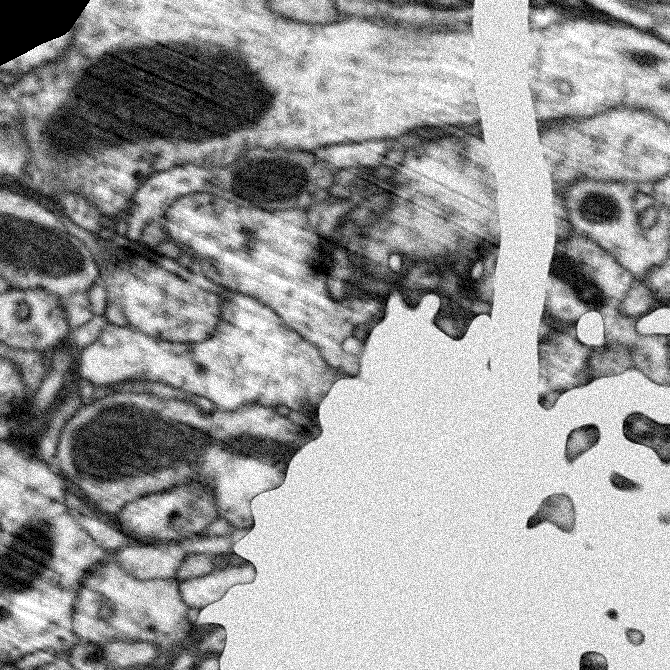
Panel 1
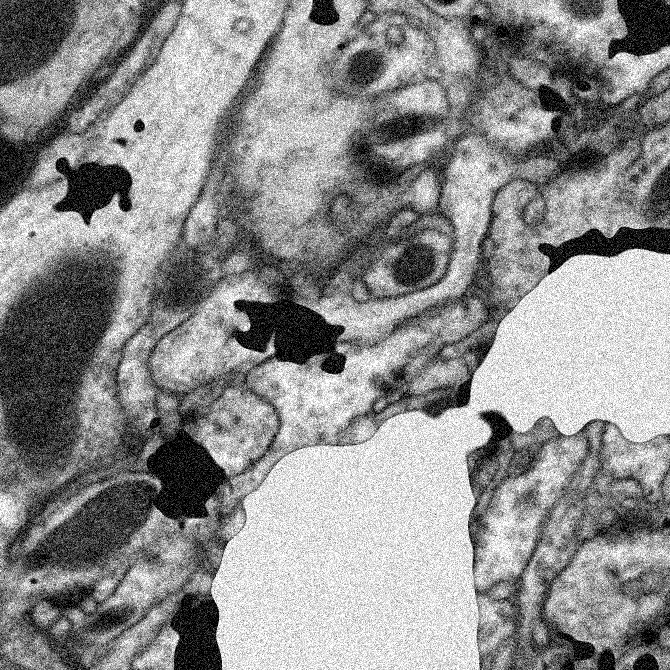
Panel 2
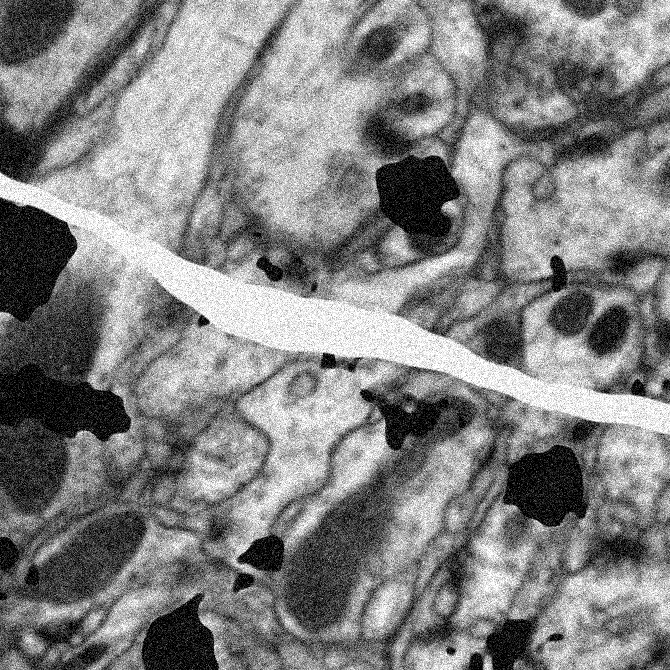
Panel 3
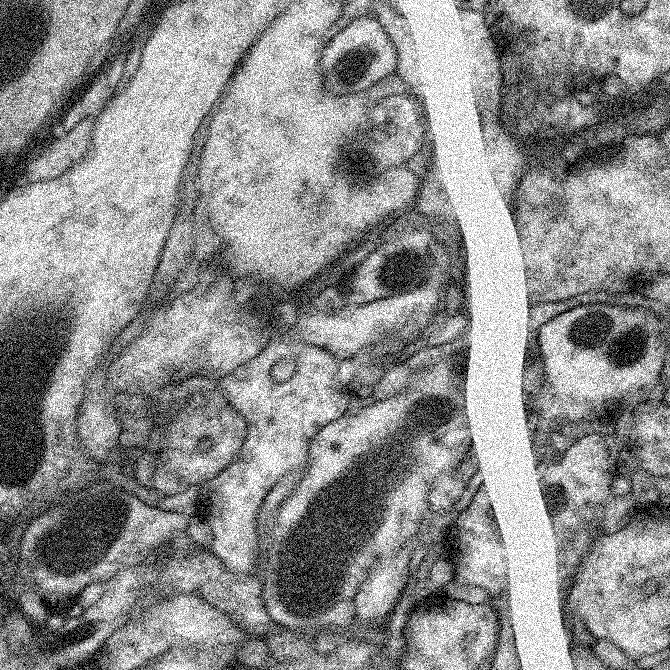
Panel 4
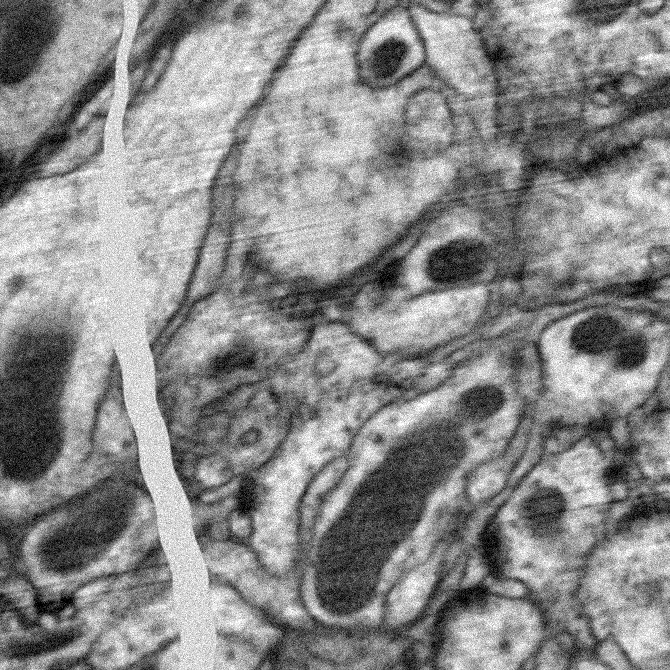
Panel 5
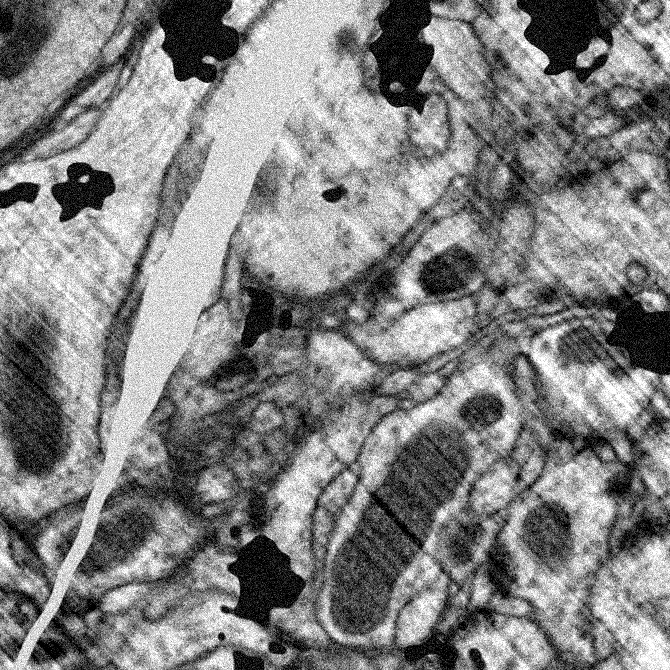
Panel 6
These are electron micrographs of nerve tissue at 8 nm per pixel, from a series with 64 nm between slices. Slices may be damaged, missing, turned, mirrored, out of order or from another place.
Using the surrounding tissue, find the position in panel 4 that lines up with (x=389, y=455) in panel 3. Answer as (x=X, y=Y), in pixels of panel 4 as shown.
(x=367, y=450)

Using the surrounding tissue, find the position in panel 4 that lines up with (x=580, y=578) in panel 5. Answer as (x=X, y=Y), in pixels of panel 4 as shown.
(x=578, y=574)

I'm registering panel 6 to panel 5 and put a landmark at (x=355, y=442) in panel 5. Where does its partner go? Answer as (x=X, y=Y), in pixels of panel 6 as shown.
(x=361, y=454)

